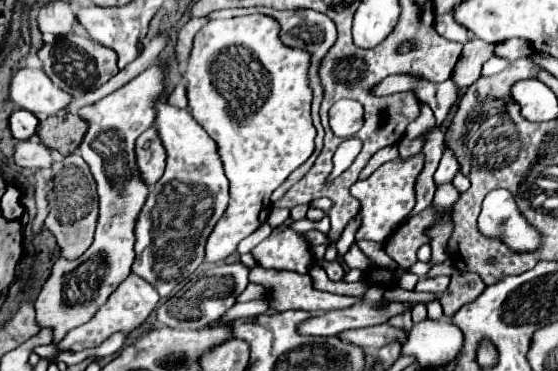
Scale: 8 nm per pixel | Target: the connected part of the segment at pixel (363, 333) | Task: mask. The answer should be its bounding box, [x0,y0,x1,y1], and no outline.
[338,323,406,351]

